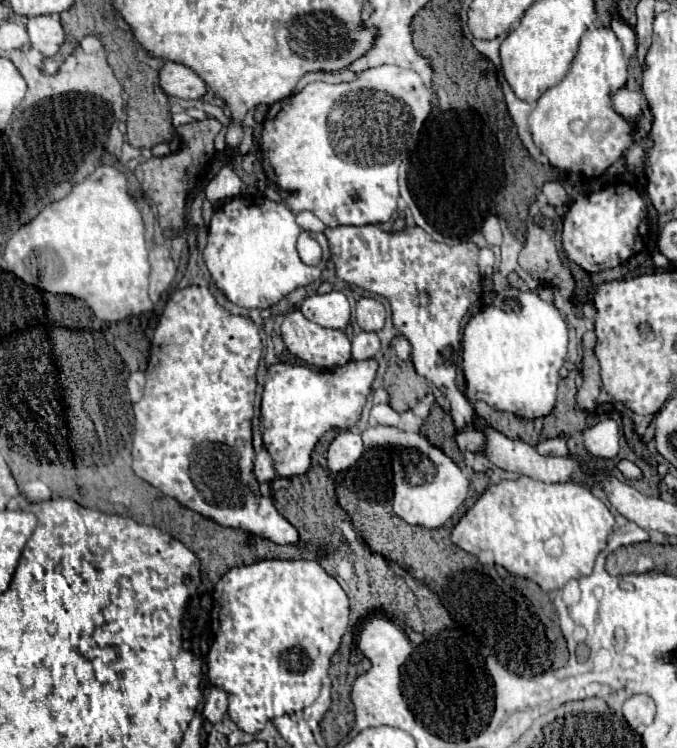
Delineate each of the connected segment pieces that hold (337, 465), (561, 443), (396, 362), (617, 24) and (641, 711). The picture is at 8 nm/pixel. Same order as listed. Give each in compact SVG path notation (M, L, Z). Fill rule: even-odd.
M344 430L340 432L328 446L328 468L330 472L342 472L348 470L350 466L356 464L356 460L362 456L364 446L362 446L362 438L356 432Z
M562 436L540 442L540 444L536 446L536 450L538 450L542 456L568 456L566 438L562 438Z
M392 354L390 362L388 362L388 370L384 374L384 388L390 394L390 406L396 412L406 412L406 410L414 408L426 396L428 382L414 370L414 366L412 366L410 360L400 360L396 354Z
M614 18L612 20L612 30L618 36L618 40L622 42L624 52L636 52L636 36L626 22L622 22L620 18Z
M646 694L630 696L624 702L624 718L636 730L640 726L648 726L654 720L654 702Z

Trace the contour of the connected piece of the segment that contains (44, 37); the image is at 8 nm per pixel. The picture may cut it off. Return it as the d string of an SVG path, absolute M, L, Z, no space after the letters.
M58 14L50 16L36 16L28 18L28 36L32 48L36 48L42 56L54 56L62 42L64 42L64 30L60 24Z

